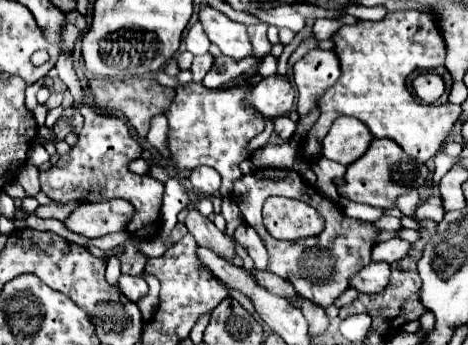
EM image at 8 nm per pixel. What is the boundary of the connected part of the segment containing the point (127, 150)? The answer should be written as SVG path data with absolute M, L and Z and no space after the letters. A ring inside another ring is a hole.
M61 51L59 61L57 61L57 73L61 81L67 85L69 93L73 95L73 101L81 115L85 117L85 125L79 131L79 141L71 147L69 153L61 155L51 169L41 171L41 191L53 201L53 203L103 203L111 199L125 199L133 205L135 213L131 221L127 223L127 233L129 239L121 245L123 251L113 253L109 251L107 255L115 255L121 261L121 273L127 275L141 275L143 267L147 263L147 255L137 249L139 243L151 241L153 235L159 233L161 227L161 203L163 203L163 183L151 177L141 177L129 171L129 163L133 159L139 159L143 153L143 145L131 135L129 127L125 121L105 115L95 111L95 107L83 103L83 89L81 83L75 75L73 69L73 57L65 55ZM155 229L155 231L153 231Z

